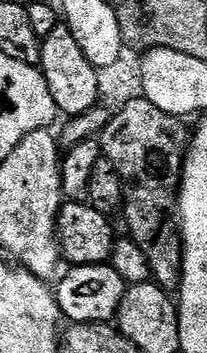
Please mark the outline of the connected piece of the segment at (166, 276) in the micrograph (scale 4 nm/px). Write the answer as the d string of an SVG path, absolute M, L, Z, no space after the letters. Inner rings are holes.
M141 95L133 97L125 106L109 116L106 127L98 135L103 160L114 163L114 171L122 179L124 208L122 218L128 224L127 236L132 238L150 263L155 284L169 291L179 290L180 276L184 273L184 238L180 235L180 178L184 175L184 157L188 153L190 129L181 118L166 111L158 111L154 103Z

